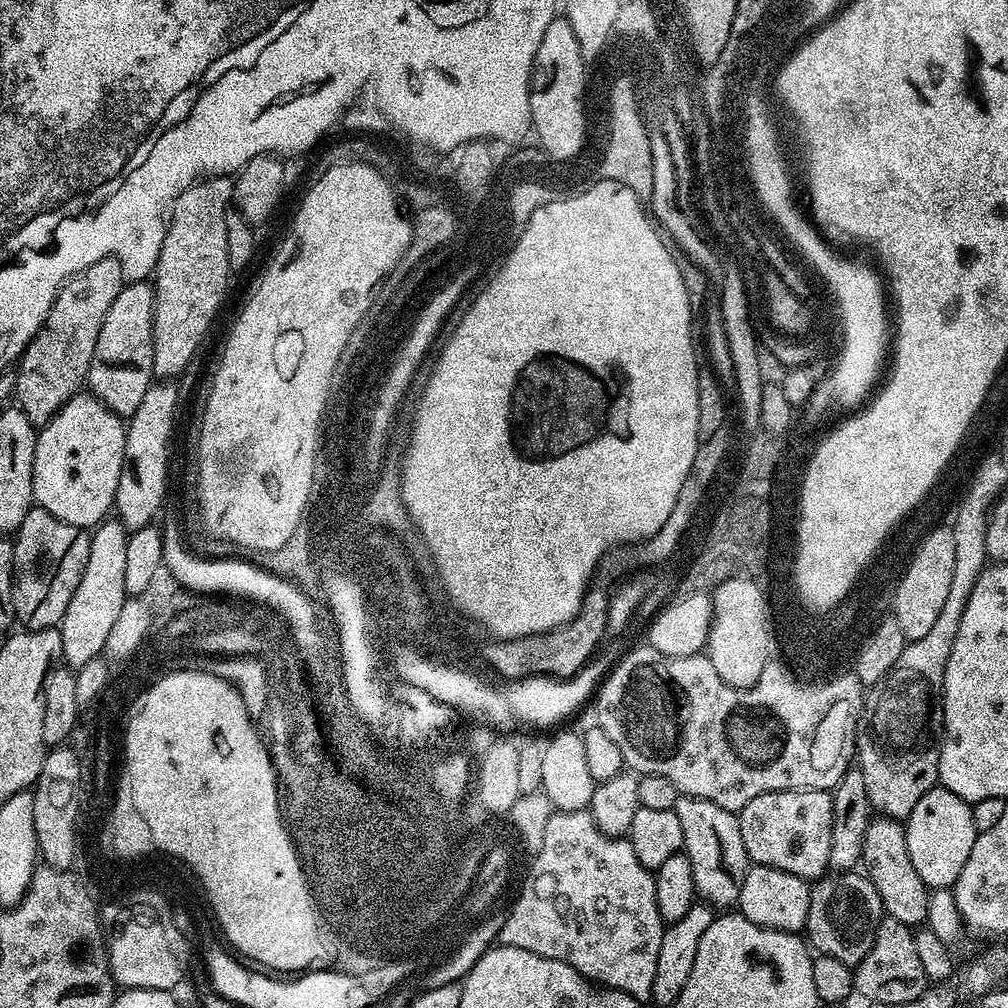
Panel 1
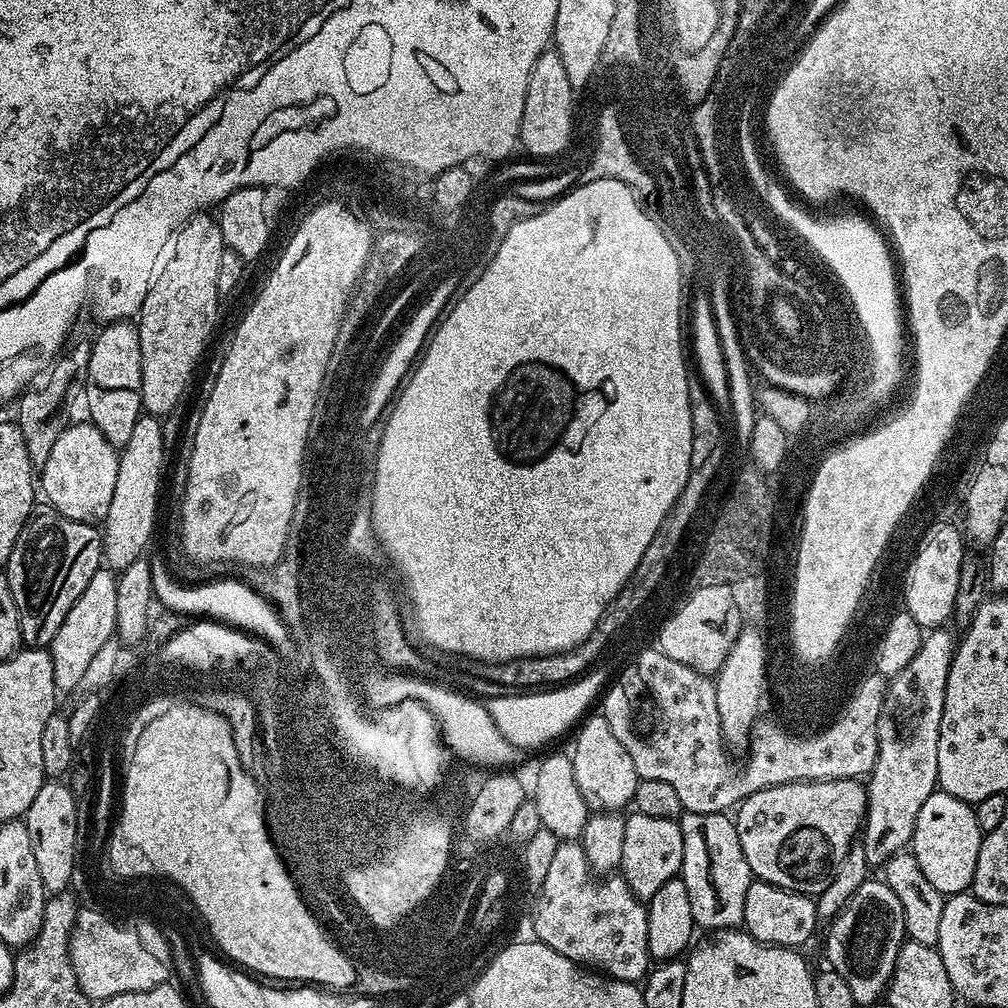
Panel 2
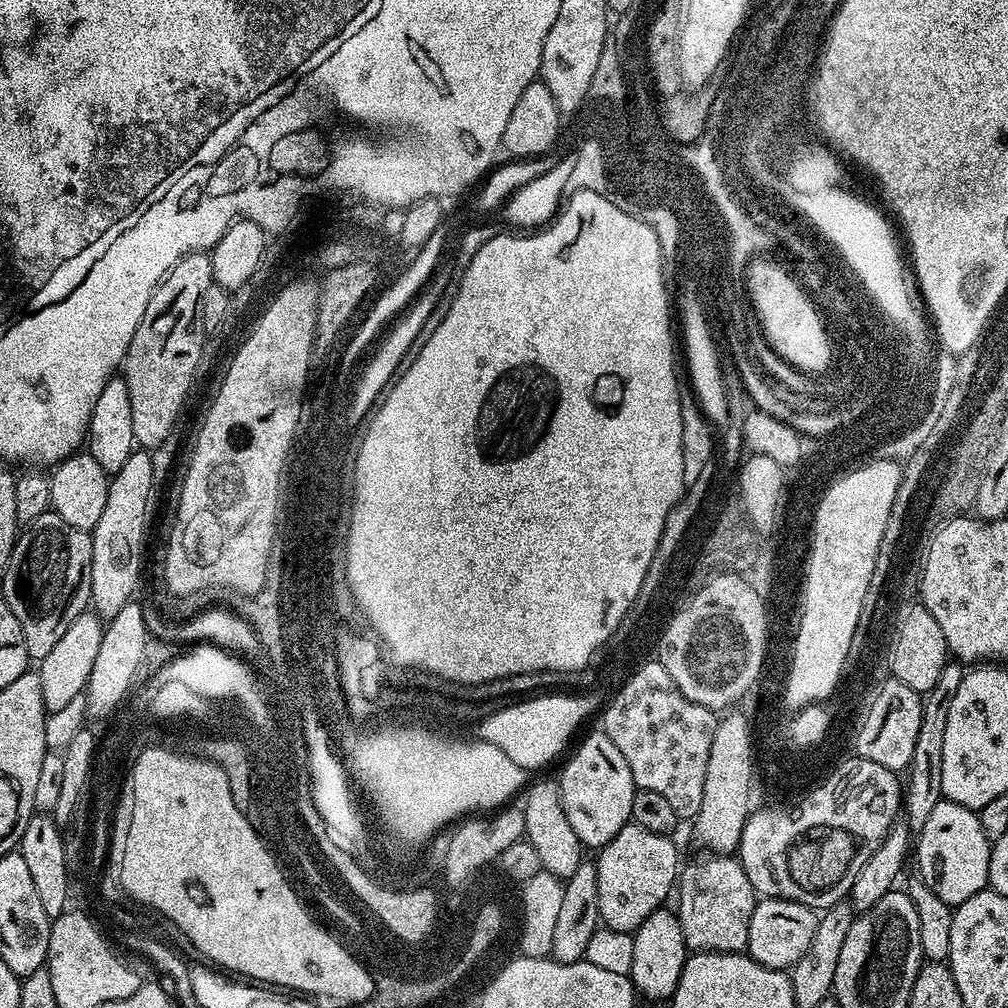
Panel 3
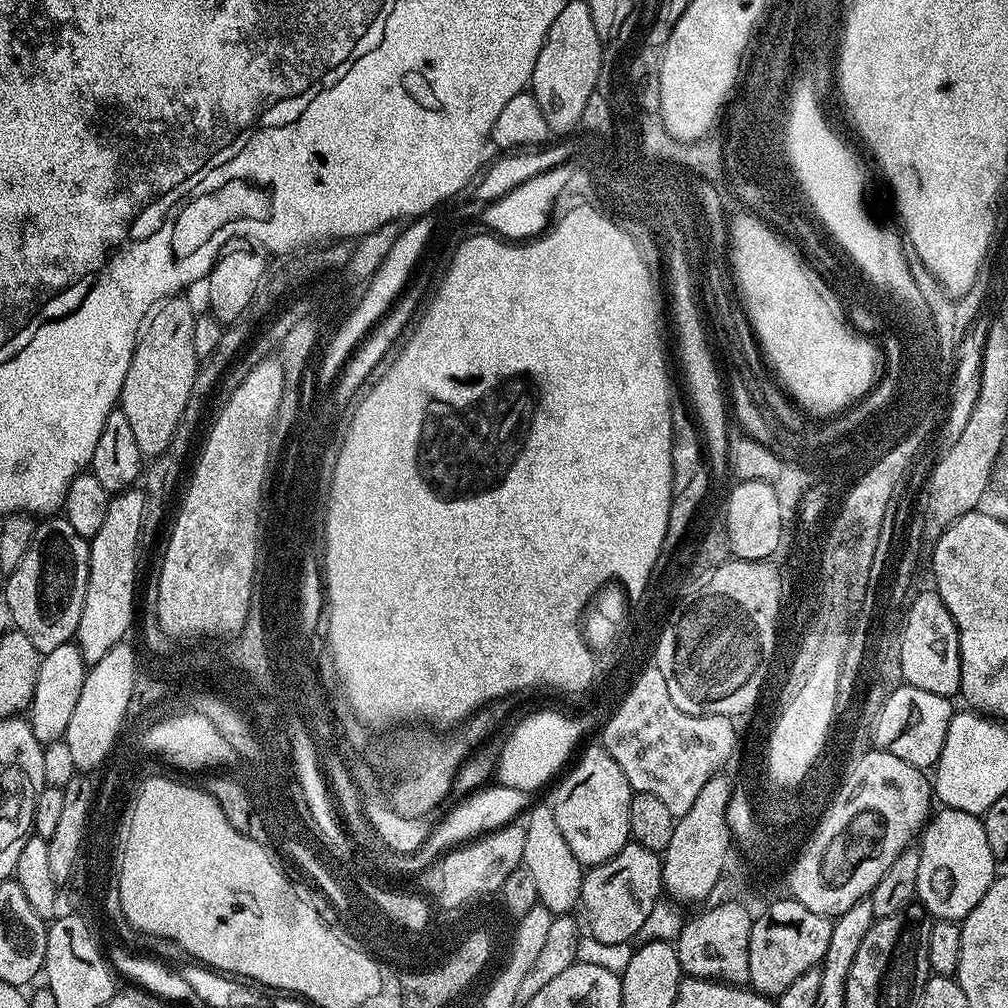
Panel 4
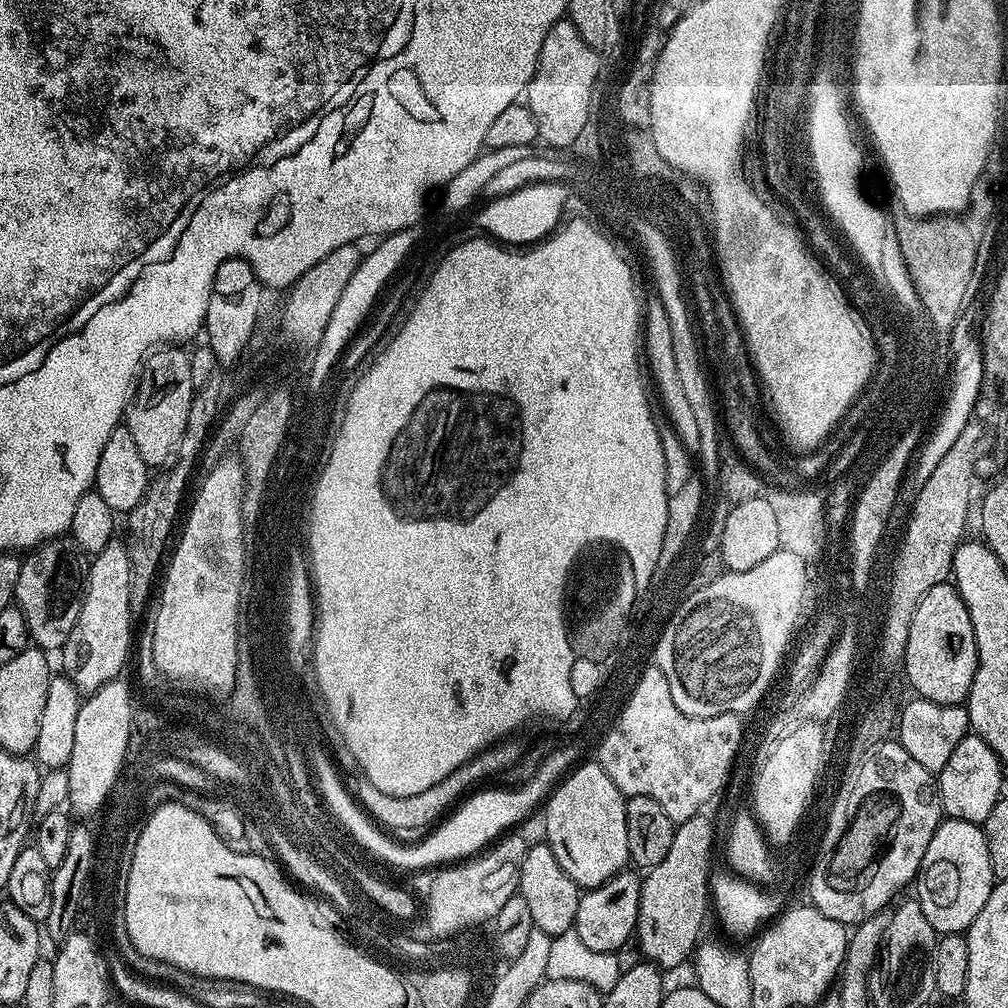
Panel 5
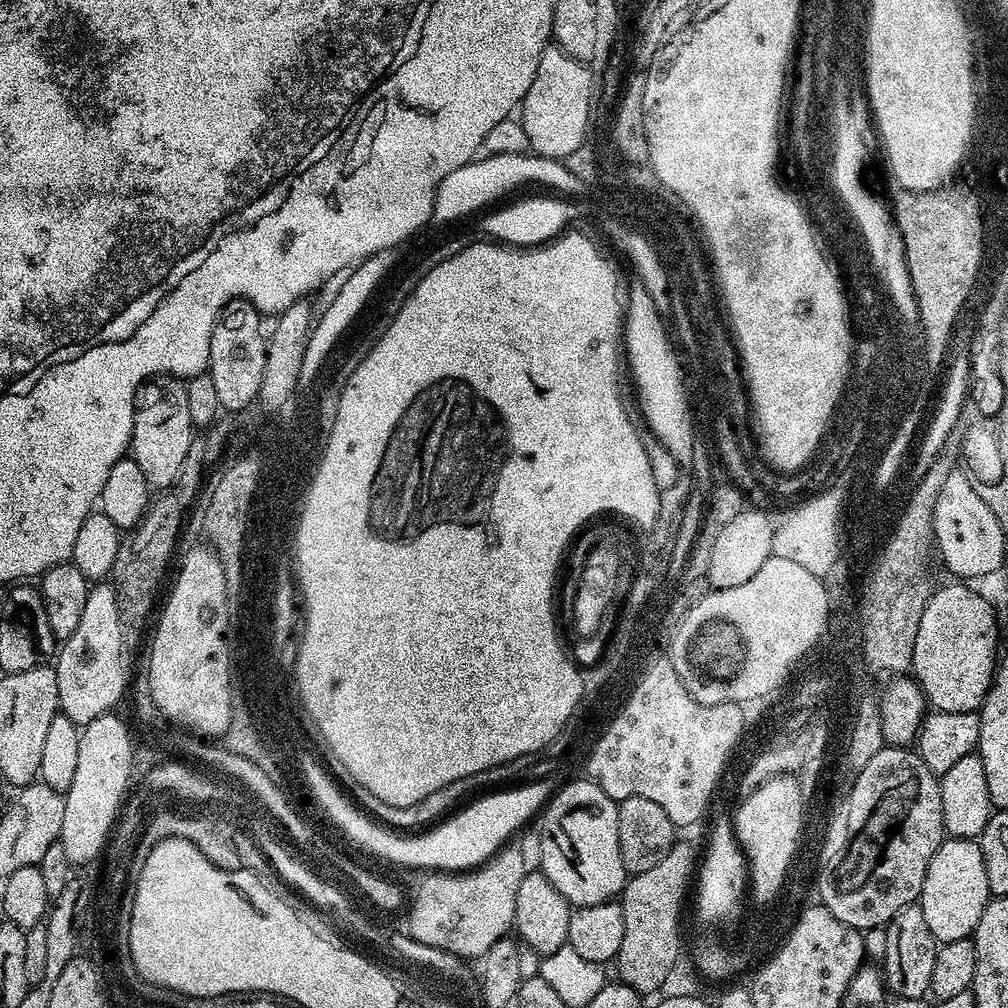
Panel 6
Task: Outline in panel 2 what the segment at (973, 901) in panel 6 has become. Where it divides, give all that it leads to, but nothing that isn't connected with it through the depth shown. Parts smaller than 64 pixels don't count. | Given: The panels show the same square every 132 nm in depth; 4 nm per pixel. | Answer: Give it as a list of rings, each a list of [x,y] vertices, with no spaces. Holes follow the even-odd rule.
[[[937,790],[930,794],[930,798],[926,798],[922,810],[918,810],[910,851],[918,866],[922,866],[922,874],[926,874],[926,879],[934,885],[934,890],[947,898],[971,889],[974,866],[978,866],[981,839],[975,807],[948,792]]]

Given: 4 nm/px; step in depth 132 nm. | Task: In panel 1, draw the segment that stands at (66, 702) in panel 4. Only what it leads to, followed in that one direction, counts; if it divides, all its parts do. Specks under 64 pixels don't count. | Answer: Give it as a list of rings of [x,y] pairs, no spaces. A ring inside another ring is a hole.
[[[108,518],[95,525],[90,542],[90,558],[86,558],[86,570],[82,570],[82,582],[66,606],[66,614],[58,625],[62,634],[62,660],[67,667],[78,670],[86,666],[103,650],[114,621],[118,619],[124,601],[129,599],[126,590],[126,542],[129,529],[119,519]]]

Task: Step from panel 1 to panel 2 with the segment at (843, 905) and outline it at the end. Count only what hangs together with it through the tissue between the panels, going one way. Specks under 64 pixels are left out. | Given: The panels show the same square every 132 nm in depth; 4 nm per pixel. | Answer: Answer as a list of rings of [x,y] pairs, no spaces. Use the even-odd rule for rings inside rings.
[[[869,878],[850,894],[850,902],[840,908],[840,912],[827,925],[828,941],[824,948],[828,951],[831,971],[842,974],[842,979],[850,986],[857,1005],[872,1004],[883,997],[892,981],[894,966],[898,962],[900,947],[906,933],[902,918],[902,904],[894,895],[894,890],[883,879]]]

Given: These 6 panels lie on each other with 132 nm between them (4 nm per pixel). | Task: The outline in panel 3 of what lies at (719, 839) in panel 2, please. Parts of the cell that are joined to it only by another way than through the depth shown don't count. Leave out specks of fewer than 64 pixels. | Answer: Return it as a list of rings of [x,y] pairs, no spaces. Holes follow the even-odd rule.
[[[704,854],[693,864],[685,863],[678,877],[678,915],[686,946],[692,952],[744,952],[750,938],[750,918],[758,893],[750,886],[746,870],[732,854]]]

